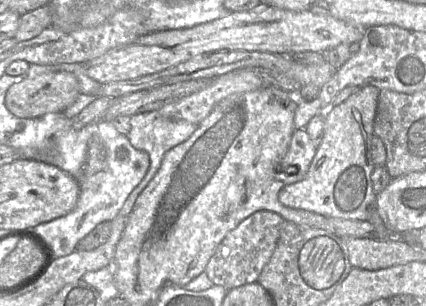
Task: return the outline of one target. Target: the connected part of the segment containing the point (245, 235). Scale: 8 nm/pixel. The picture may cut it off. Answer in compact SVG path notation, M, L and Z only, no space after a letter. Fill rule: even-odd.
M260 210L231 230L219 244L205 269L213 284L232 289L257 282L261 271L276 248L283 222L284 219L279 214Z

